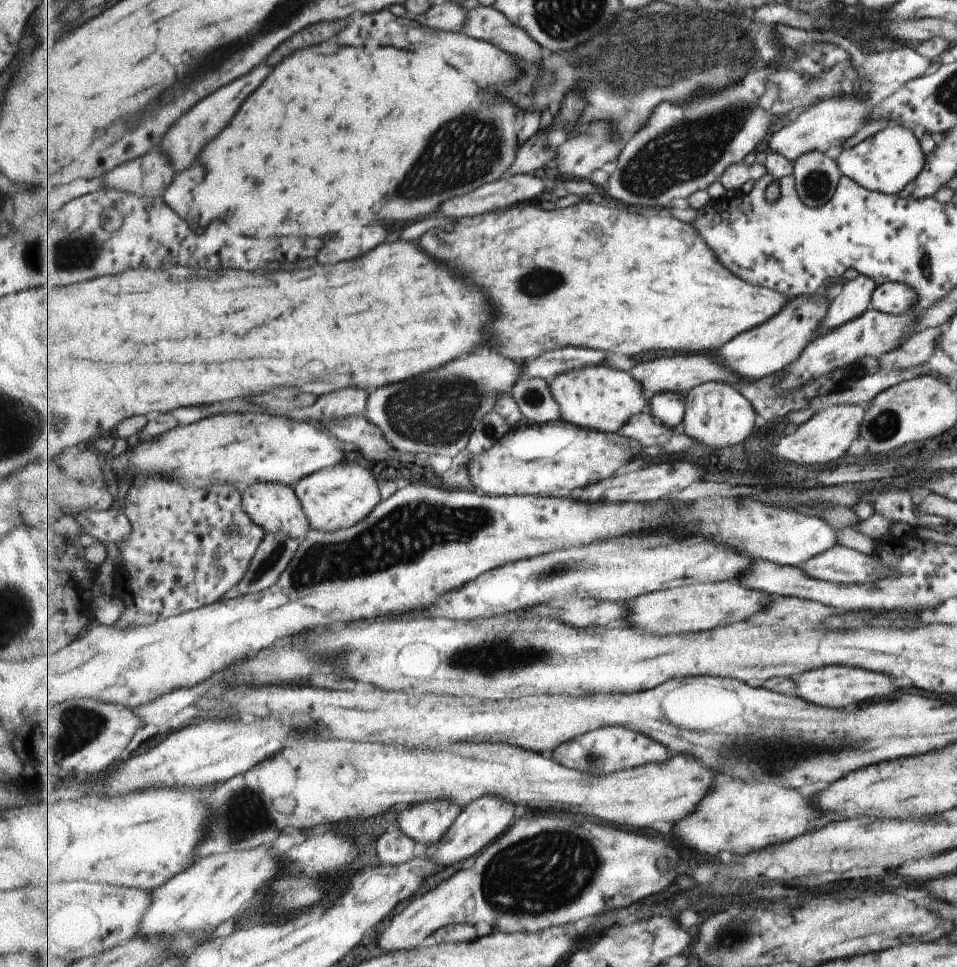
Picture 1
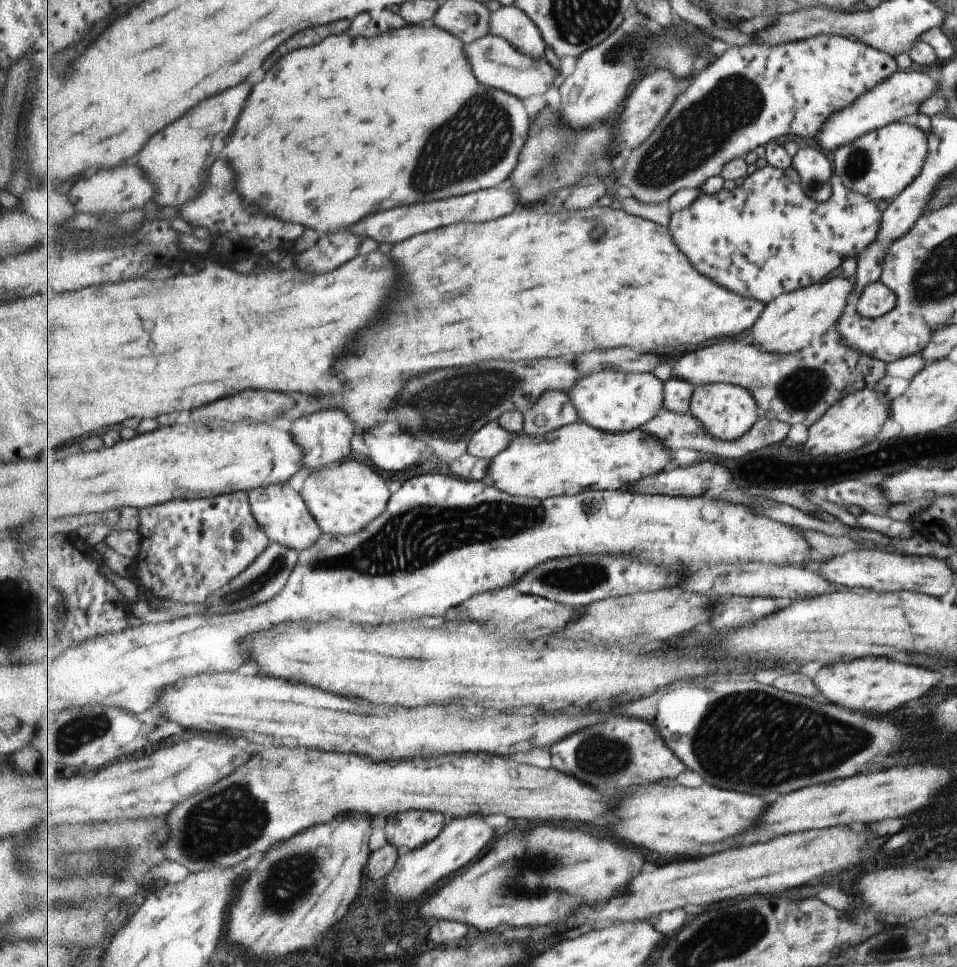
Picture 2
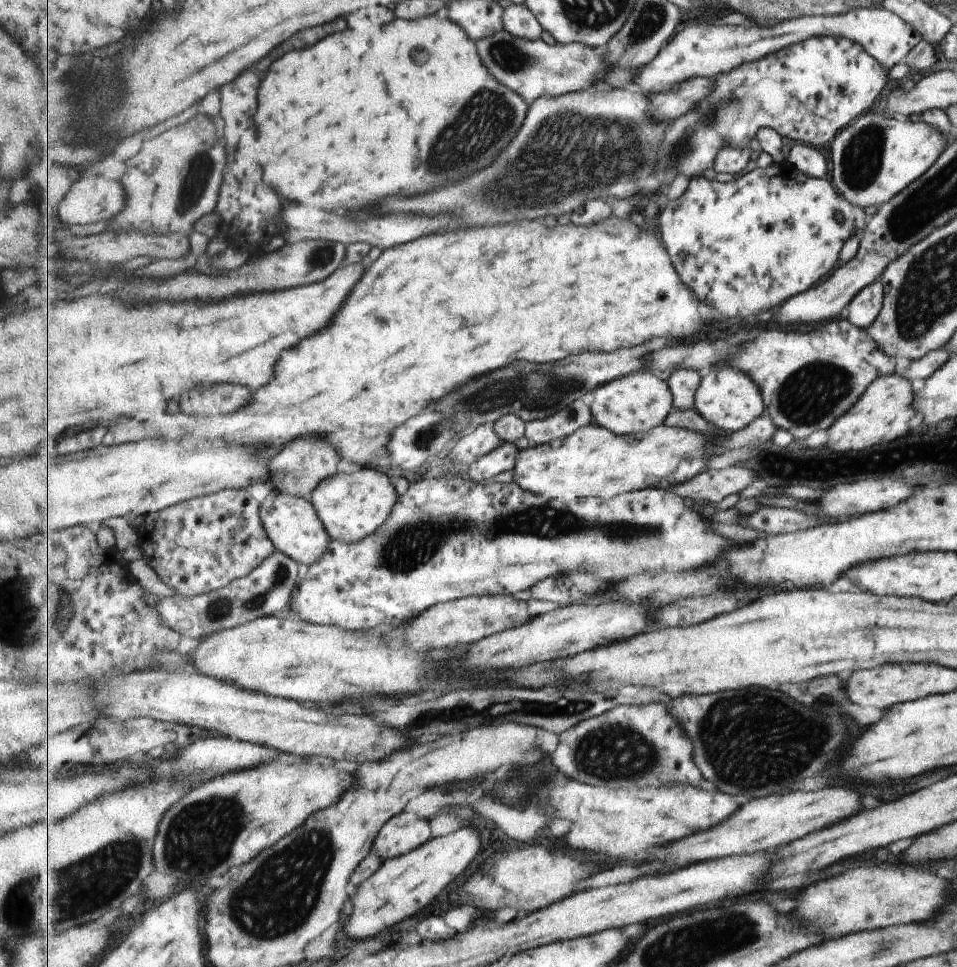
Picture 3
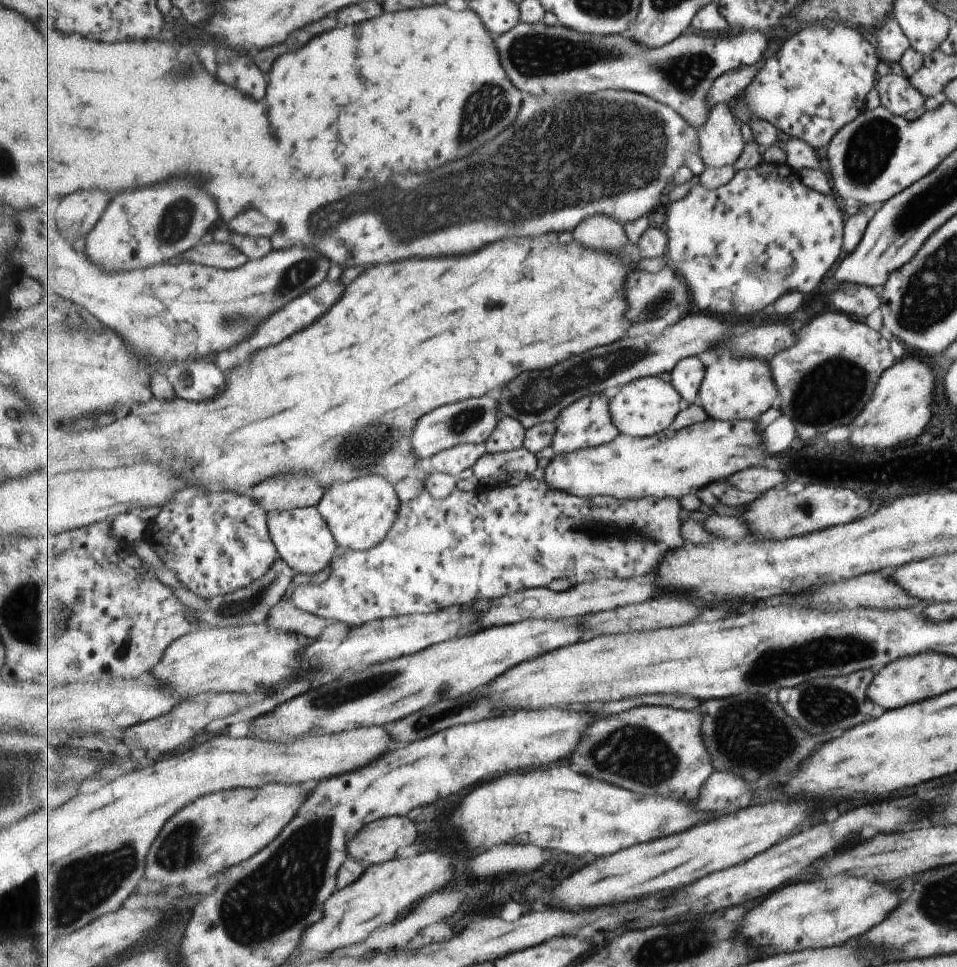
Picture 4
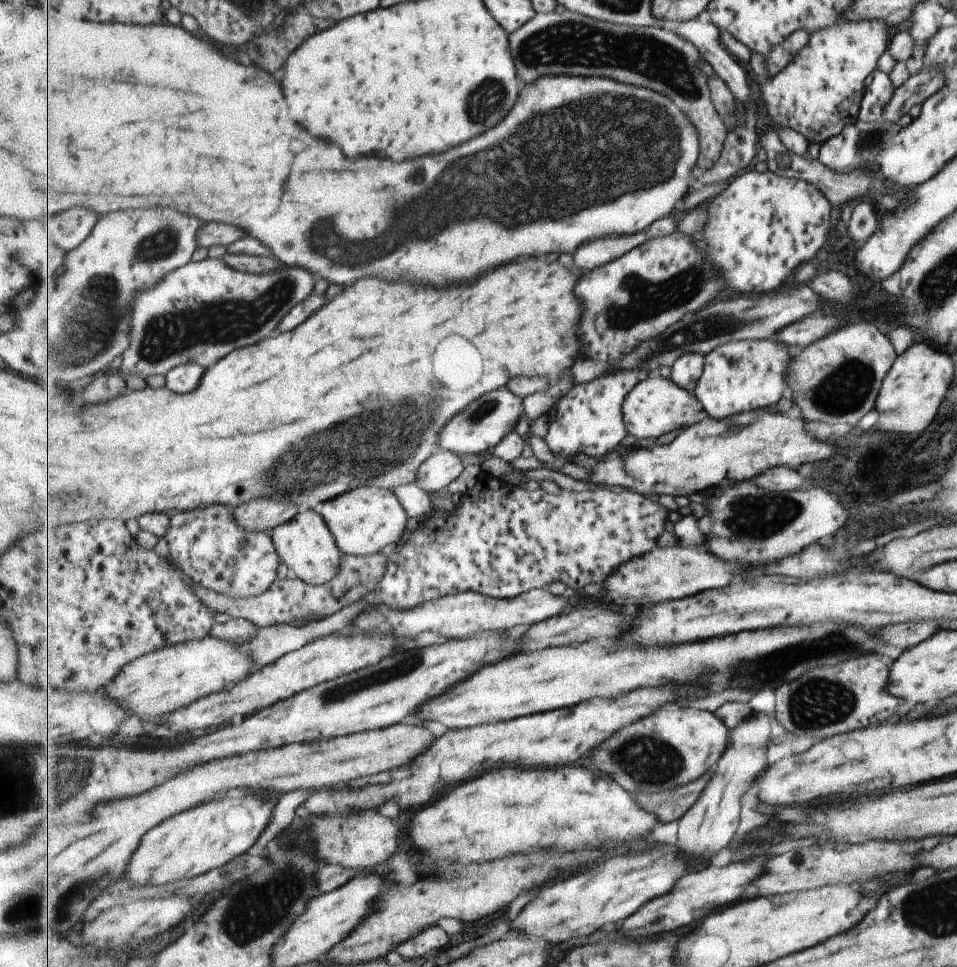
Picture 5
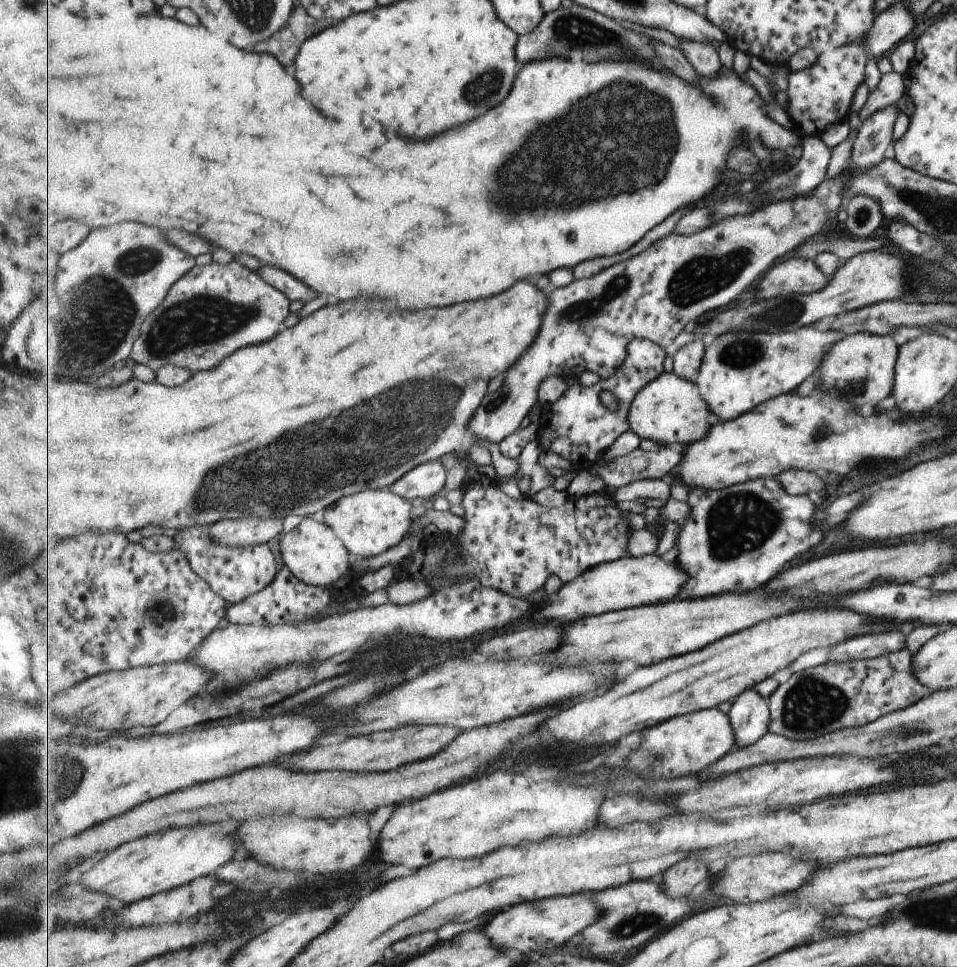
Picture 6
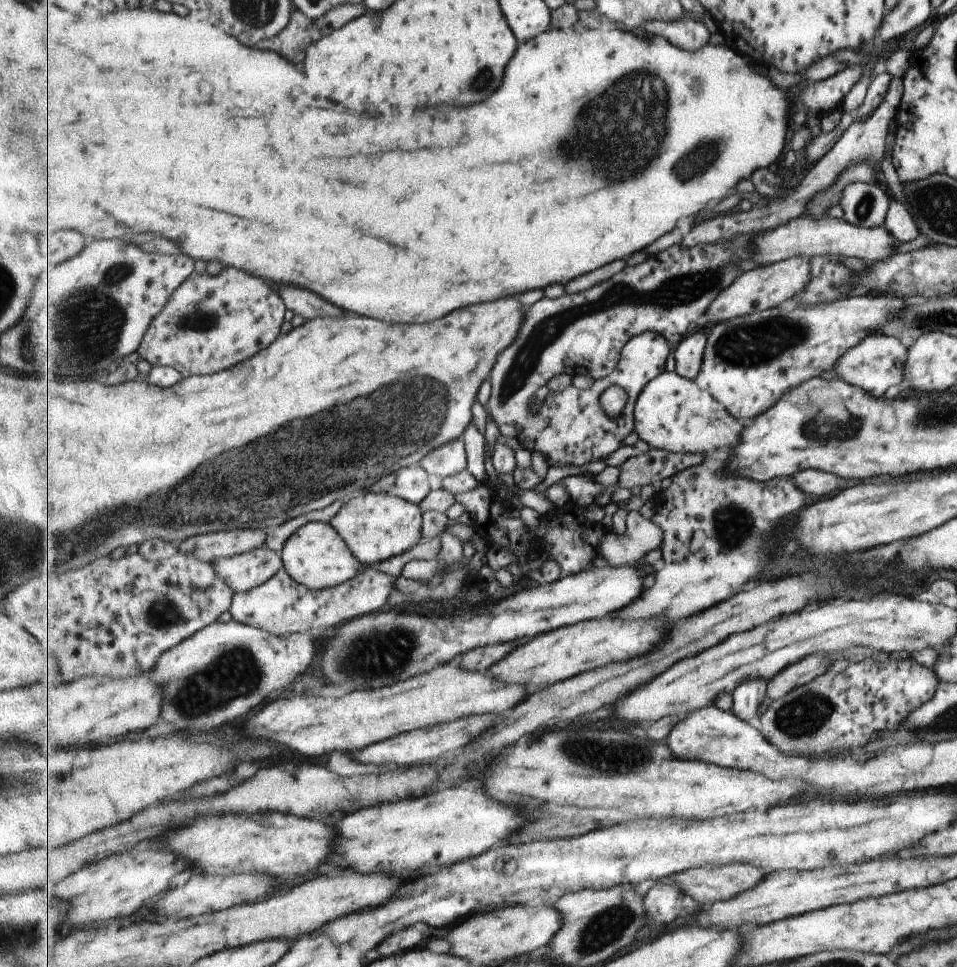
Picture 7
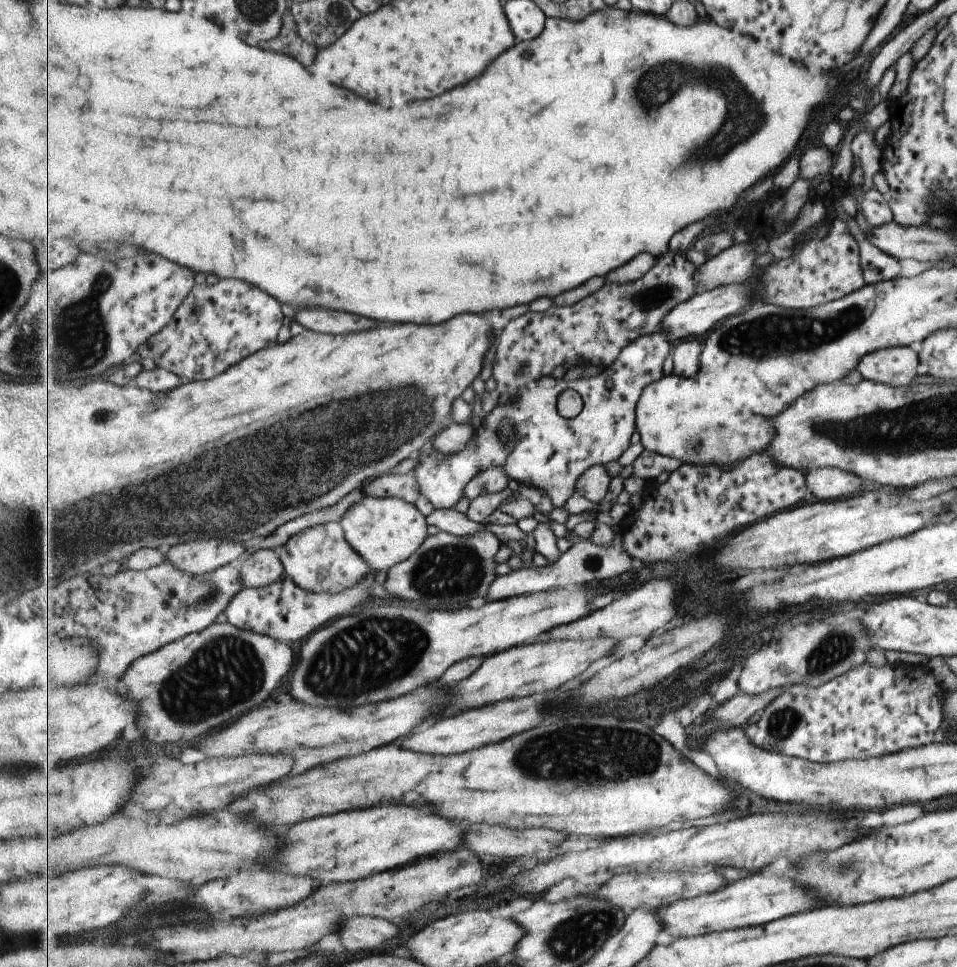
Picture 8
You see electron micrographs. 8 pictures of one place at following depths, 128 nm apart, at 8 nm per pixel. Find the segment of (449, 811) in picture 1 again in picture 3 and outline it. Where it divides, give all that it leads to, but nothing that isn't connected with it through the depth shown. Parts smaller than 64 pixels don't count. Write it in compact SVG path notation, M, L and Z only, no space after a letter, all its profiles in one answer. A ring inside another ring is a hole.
M402 812L381 829L373 852L379 858L395 858L395 854L407 854L431 840L431 828L427 820L417 818L411 812Z

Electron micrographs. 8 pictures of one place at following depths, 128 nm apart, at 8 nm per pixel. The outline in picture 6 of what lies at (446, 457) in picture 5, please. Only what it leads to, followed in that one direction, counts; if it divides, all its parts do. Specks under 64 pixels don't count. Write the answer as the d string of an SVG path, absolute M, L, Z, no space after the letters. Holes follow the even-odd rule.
M440 460L429 461L405 473L389 488L403 498L423 498L437 494L447 484L447 471Z

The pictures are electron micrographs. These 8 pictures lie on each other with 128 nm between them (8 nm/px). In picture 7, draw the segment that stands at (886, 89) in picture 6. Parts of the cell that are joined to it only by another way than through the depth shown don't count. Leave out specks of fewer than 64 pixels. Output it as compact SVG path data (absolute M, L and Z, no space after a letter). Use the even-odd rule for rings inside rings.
M891 77L886 93L878 104L876 109L861 123L853 122L840 135L838 140L829 148L829 150L821 156L814 164L812 164L805 174L804 179L799 183L794 191L787 195L785 200L775 202L767 208L759 208L755 206L751 212L735 212L735 214L725 214L725 216L717 216L717 218L709 218L697 226L693 226L686 237L683 239L683 244L686 247L698 247L701 245L713 245L717 242L729 242L733 238L739 236L747 236L753 232L765 232L771 228L777 228L781 224L787 224L793 218L799 218L803 214L806 201L813 199L815 195L820 195L837 182L839 175L850 165L858 165L867 163L878 165L883 155L883 146L885 142L887 123L895 114L896 108L900 103L902 95L902 80L901 78Z

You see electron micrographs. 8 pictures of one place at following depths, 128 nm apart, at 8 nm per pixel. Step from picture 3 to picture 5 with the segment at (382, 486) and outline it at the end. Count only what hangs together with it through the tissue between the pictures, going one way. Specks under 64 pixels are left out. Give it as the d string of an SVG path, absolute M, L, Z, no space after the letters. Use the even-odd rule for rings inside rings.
M376 483L357 487L323 503L321 515L328 522L343 553L358 557L392 548L403 536L409 520L408 511L395 492L381 488Z

